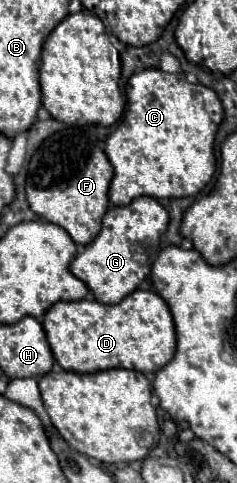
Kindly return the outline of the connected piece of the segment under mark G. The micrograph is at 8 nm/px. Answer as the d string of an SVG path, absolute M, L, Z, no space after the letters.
M137 197L125 207L111 207L103 217L101 233L71 263L71 273L79 277L101 303L119 303L133 293L149 275L159 253L159 239L169 223L169 213L153 197Z

